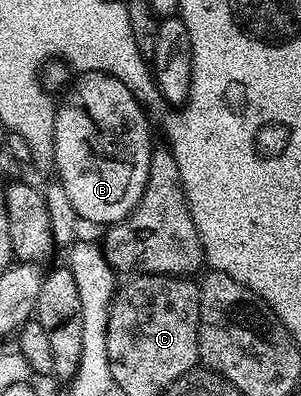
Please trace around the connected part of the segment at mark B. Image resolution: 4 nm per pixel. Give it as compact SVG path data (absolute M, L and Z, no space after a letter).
M85 72L77 75L75 79L71 81L70 87L63 95L64 94L64 101L61 99L56 109L56 121L54 122L54 171L60 175L57 176L58 182L70 202L70 206L74 206L74 210L80 215L81 221L88 223L89 220L92 224L111 226L118 223L120 220L124 220L131 214L136 203L142 198L143 190L146 189L147 175L150 174L154 142L152 142L152 132L148 129L148 120L144 117L145 109L142 107L140 101L134 98L134 94L130 90L126 90L126 86L122 82L118 82L118 78L108 76L104 72Z

